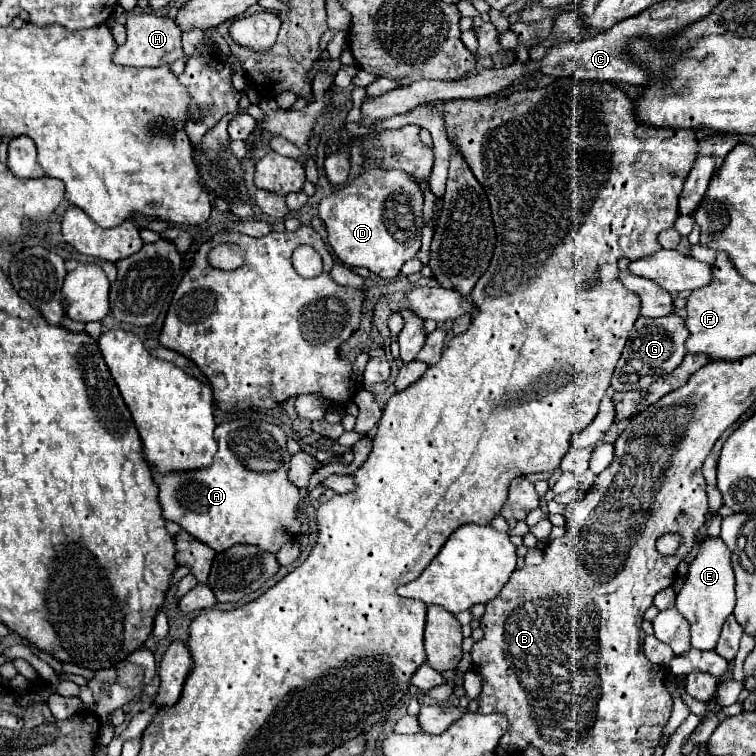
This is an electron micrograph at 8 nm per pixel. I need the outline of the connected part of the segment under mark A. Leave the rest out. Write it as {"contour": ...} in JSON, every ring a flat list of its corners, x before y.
{"contour":[[240,416,216,426,216,442,218,450,210,468,176,472,168,476,154,474,154,480,160,488,164,520,180,524,182,530,208,544,216,552,224,552,236,544,254,544,260,550,276,554,280,546,294,540,302,528,302,522,298,520,300,490,288,480,290,452,286,448,286,434,276,424,268,424,252,416]]}

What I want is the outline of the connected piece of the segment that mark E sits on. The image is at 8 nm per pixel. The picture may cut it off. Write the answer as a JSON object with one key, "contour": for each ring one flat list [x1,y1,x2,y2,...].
{"contour":[[706,538,698,546,698,554,688,562,688,572,682,590,676,596,676,608,690,622,692,648,712,650,718,642,726,618,734,610,734,572,730,564,730,550,722,538]]}

